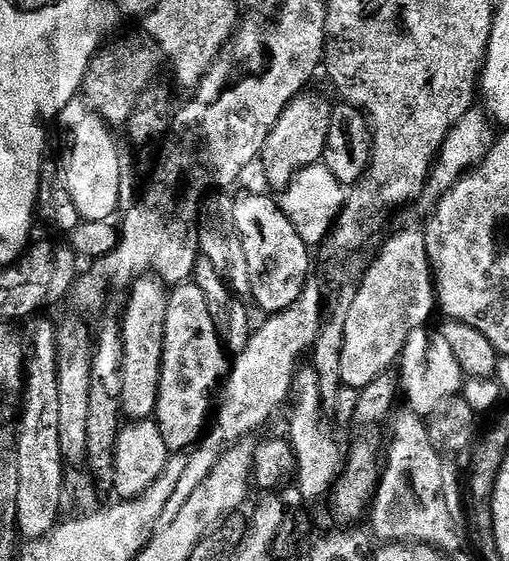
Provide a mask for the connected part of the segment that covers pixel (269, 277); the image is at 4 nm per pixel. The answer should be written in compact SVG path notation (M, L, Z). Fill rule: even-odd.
M252 191L235 194L231 216L246 252L253 300L268 315L290 308L308 285L310 248L283 214L281 204L268 195Z

